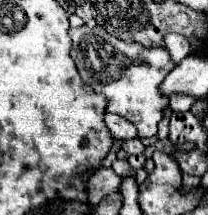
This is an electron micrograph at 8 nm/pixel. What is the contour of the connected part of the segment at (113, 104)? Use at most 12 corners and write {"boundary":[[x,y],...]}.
{"boundary":[[70,28],[72,60],[108,112],[158,132],[176,64],[104,28]]}

